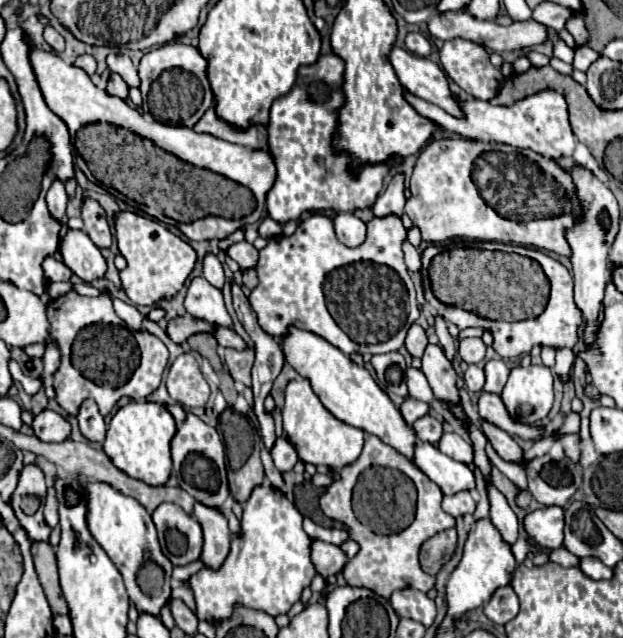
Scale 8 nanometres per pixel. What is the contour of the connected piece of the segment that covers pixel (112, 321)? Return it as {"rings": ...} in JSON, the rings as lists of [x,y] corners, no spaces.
{"rings":[[[72,289],[66,295],[52,299],[48,303],[46,315],[50,321],[50,337],[56,341],[62,353],[60,367],[54,373],[56,401],[62,409],[68,411],[68,415],[74,417],[82,401],[88,397],[98,403],[102,415],[108,415],[122,395],[134,401],[144,401],[152,391],[158,389],[162,373],[168,365],[168,349],[156,335],[148,333],[146,329],[132,331],[124,321],[120,321],[112,309],[110,291],[102,291],[98,297],[84,297]]]}

